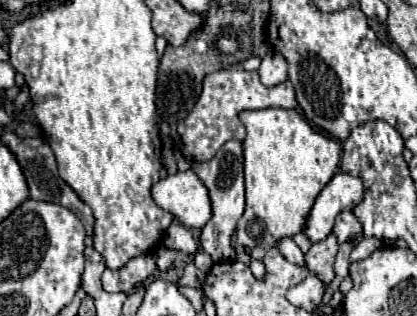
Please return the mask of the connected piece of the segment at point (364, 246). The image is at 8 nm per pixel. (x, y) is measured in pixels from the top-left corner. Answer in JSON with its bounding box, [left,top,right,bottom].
[350,237,382,261]

